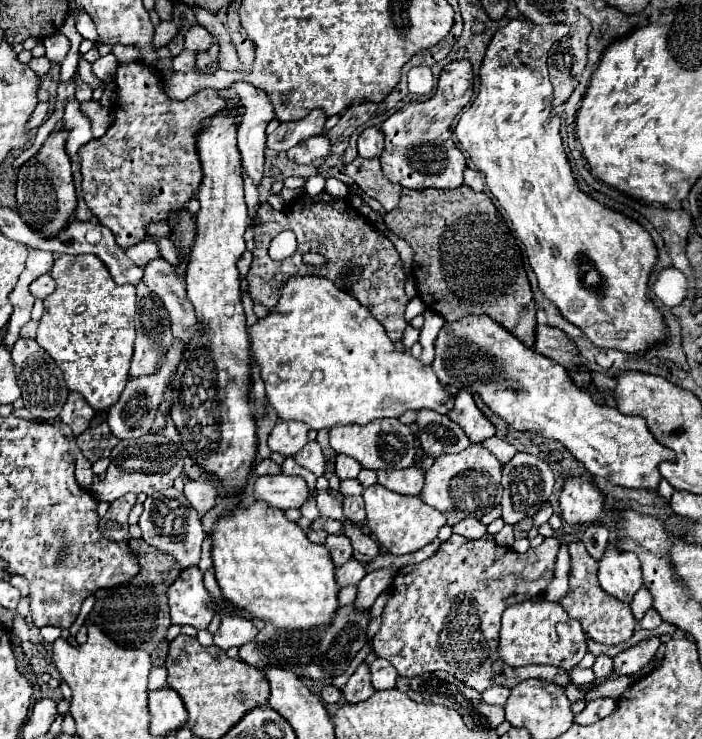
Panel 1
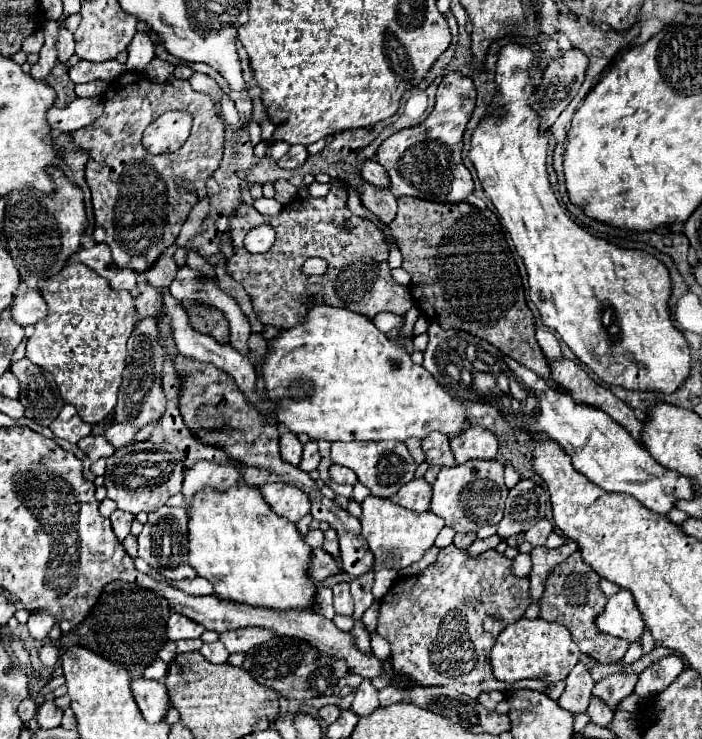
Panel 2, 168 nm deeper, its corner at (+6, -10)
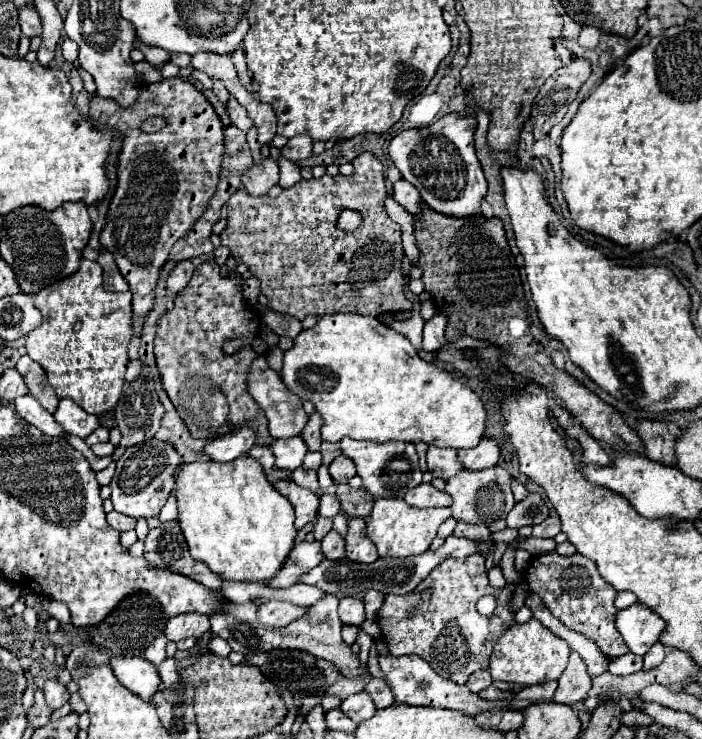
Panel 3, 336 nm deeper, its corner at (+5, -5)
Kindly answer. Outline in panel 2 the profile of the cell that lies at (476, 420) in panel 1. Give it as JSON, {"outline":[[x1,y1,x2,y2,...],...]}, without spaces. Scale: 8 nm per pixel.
{"outline":[[469,425,463,433,451,439,451,451,459,465,471,459,491,461,497,455,497,439,491,431,479,425]]}

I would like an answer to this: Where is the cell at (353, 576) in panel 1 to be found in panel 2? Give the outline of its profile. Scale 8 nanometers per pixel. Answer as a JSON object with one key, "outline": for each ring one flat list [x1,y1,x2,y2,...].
{"outline":[[347,583,335,585,333,595,335,595,335,611,339,615,353,615,353,597,349,593,349,585]]}

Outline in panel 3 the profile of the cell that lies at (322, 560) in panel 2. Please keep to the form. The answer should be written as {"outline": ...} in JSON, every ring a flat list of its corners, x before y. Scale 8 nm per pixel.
{"outline":[[298,542,292,548,292,554,288,556,288,562,284,562,284,570,276,574,276,582,268,582,272,588,290,588,300,582,300,576,316,568,324,560,320,542]]}

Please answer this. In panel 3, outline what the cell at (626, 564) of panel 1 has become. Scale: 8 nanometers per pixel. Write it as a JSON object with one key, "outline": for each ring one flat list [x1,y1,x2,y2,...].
{"outline":[[640,602,618,610,614,616,614,624,628,644,630,652,640,656,648,652,648,648,658,640,660,632,664,630,664,620]]}

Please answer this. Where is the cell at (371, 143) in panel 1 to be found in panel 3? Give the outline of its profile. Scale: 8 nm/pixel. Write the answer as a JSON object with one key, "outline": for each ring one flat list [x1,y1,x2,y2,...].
{"outline":[[396,180,394,186,392,186,392,198,394,198,398,204,402,204,410,214,418,214,418,212,420,212,418,204,420,204,422,198,420,198,418,190,416,190,412,184,408,184,408,182,404,182,404,180]]}

